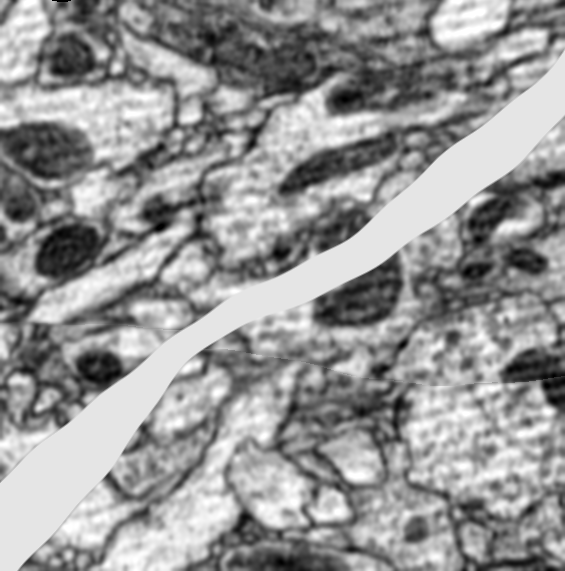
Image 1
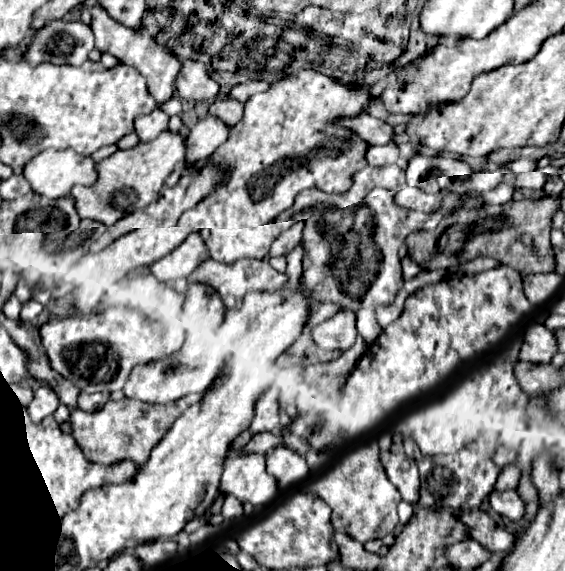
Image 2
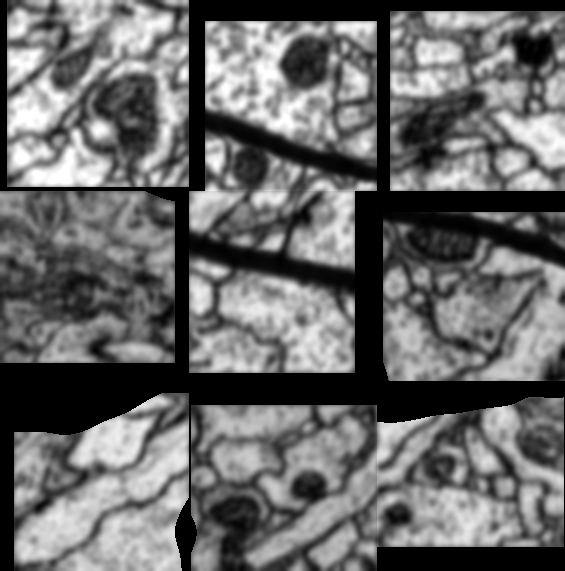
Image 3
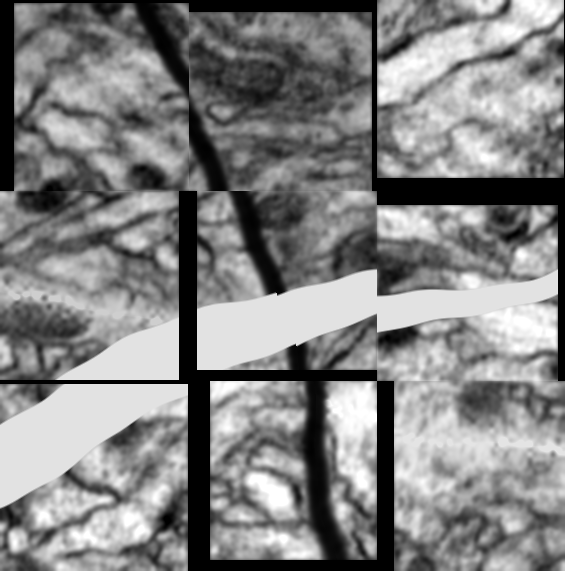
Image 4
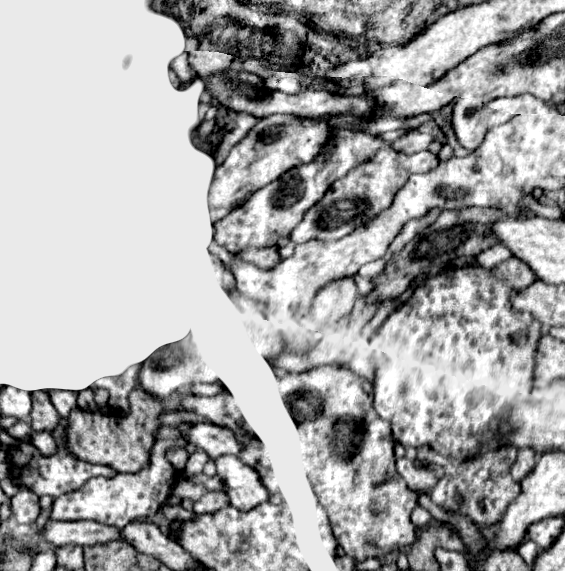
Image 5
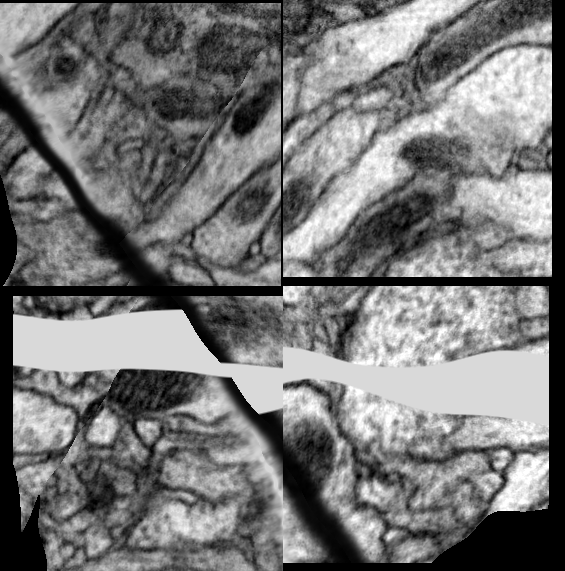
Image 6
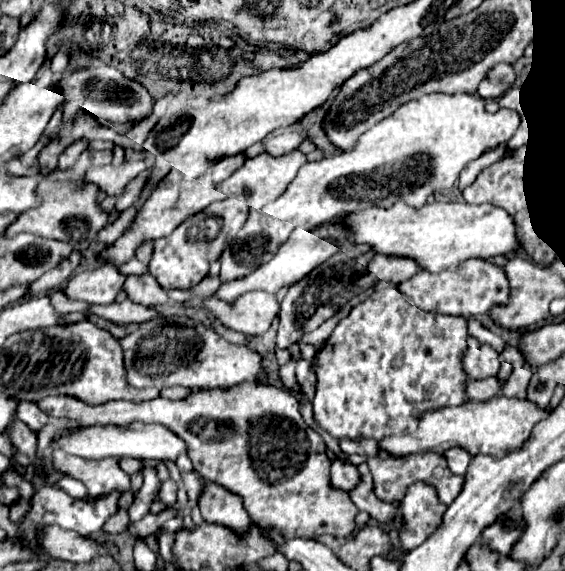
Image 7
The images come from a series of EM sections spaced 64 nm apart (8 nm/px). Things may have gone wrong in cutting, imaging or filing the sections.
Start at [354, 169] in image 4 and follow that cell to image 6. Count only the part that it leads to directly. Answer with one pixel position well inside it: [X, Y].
[372, 100]

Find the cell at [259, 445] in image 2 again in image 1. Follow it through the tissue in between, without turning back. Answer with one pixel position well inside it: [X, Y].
[312, 463]

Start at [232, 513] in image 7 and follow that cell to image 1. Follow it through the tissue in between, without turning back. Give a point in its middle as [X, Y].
[271, 486]

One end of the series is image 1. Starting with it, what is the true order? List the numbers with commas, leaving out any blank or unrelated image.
1, 2, 3, 4, 5, 6, 7

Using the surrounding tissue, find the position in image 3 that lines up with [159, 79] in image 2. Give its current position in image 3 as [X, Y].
[535, 501]

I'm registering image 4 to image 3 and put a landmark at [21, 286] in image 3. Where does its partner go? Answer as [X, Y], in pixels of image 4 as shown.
[207, 66]

